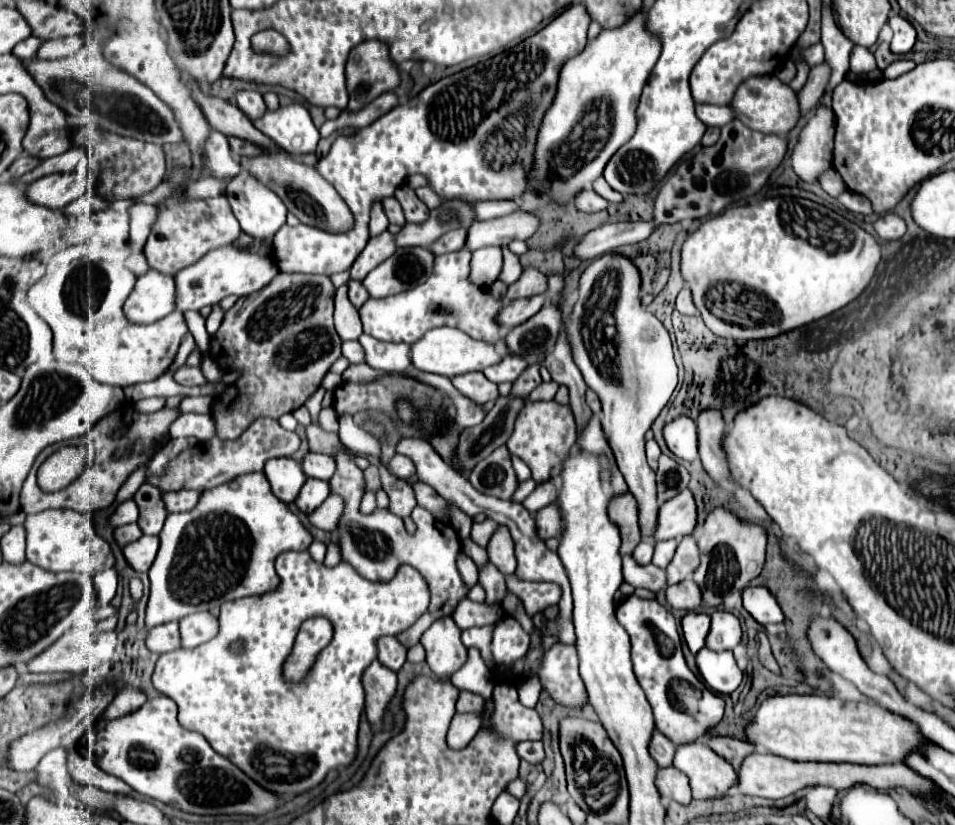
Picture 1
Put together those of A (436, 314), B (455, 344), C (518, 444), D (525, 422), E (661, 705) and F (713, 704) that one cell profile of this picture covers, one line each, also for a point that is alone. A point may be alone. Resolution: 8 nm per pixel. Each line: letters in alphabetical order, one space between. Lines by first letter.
A
B
C D
E F

